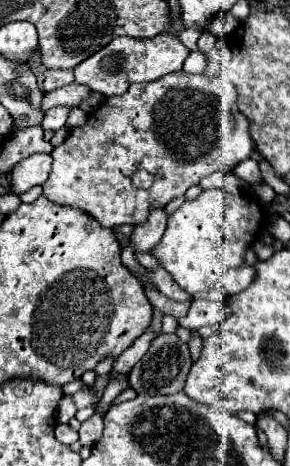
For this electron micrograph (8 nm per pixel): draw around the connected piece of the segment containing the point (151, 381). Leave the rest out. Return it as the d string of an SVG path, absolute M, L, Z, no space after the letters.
M162 333L150 343L148 353L132 367L130 385L136 393L144 393L144 395L172 395L184 389L190 367L192 367L192 355L188 351L188 345L180 343L176 335Z

